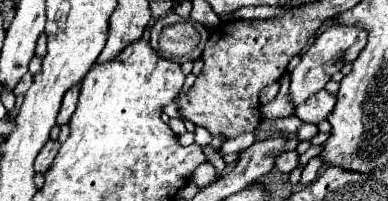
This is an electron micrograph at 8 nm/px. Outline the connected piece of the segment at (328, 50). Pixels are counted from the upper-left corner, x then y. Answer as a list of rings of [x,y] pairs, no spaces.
[[[331,26],[323,34],[317,36],[317,40],[311,44],[311,48],[301,56],[301,62],[297,68],[291,72],[291,88],[289,96],[293,102],[293,108],[301,106],[305,100],[309,100],[313,94],[317,94],[335,72],[341,70],[343,62],[353,62],[361,48],[365,48],[367,42],[367,32],[357,26]]]

